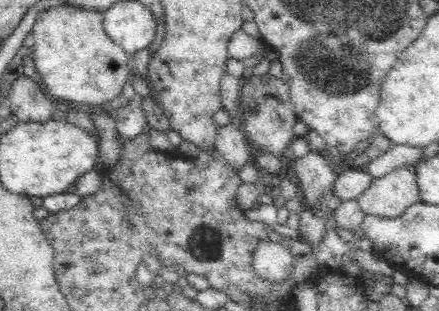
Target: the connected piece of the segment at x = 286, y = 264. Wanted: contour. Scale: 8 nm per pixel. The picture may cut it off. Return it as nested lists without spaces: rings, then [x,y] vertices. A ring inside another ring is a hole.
[[[262,241],[253,251],[252,270],[261,278],[271,283],[279,283],[291,275],[293,254],[281,243]]]

